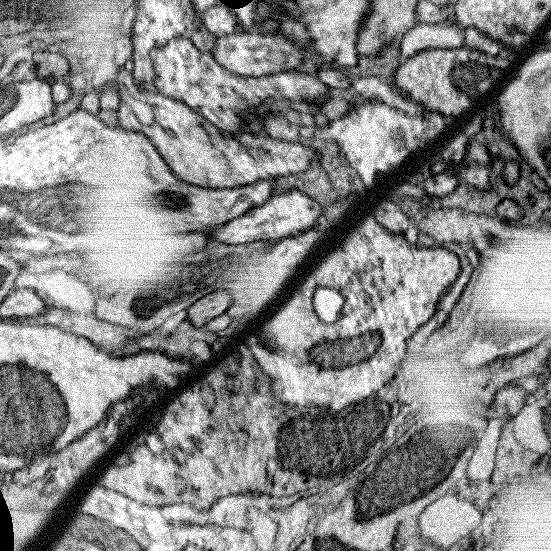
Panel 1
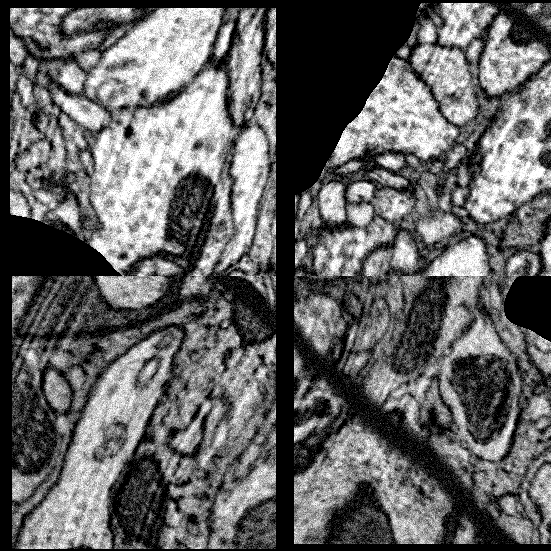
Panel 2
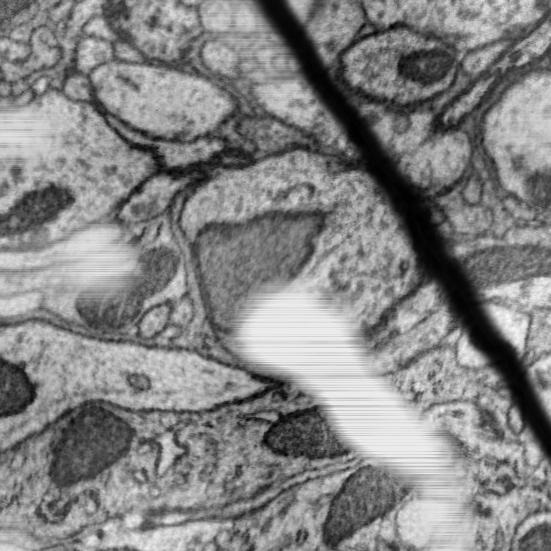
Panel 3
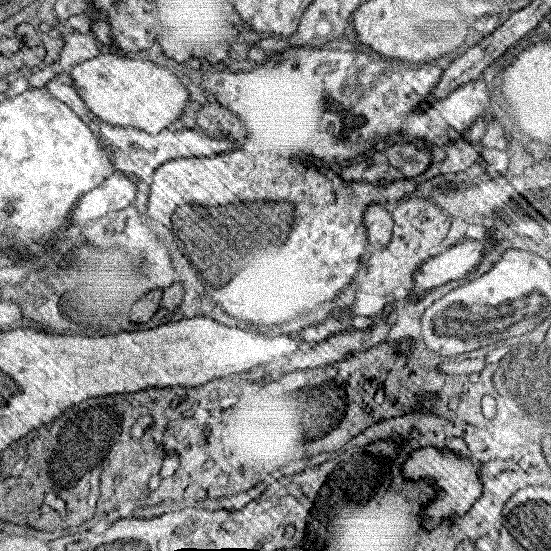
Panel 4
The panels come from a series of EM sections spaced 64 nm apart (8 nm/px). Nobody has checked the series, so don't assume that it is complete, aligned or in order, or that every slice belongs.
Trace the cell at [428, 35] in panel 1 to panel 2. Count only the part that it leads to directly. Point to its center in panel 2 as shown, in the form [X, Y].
[474, 52]

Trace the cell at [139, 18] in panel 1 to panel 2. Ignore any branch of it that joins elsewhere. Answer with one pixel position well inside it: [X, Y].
[339, 261]

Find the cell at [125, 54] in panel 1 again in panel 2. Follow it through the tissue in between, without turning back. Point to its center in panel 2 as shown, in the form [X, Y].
[92, 117]

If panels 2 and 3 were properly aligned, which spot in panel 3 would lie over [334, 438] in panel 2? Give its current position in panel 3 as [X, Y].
[353, 172]

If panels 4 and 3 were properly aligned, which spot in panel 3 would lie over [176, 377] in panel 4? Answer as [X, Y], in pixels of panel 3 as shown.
[178, 403]

